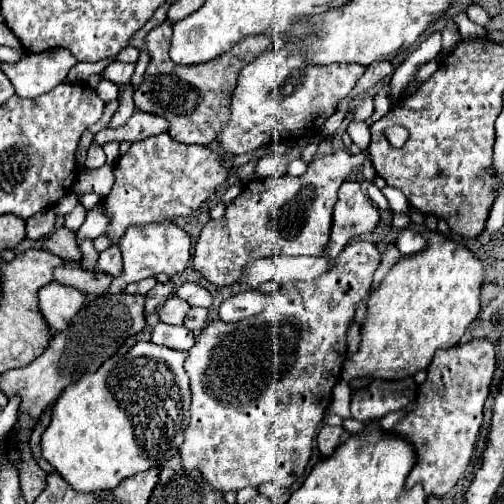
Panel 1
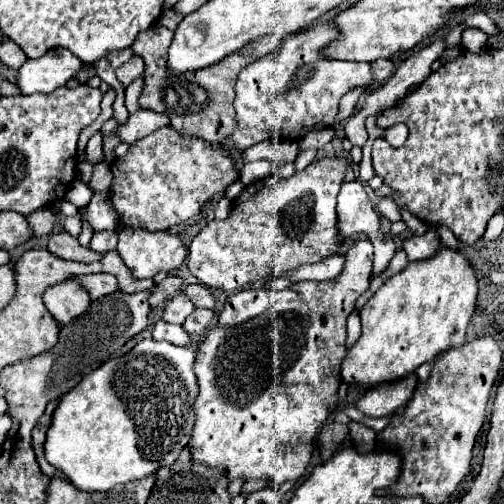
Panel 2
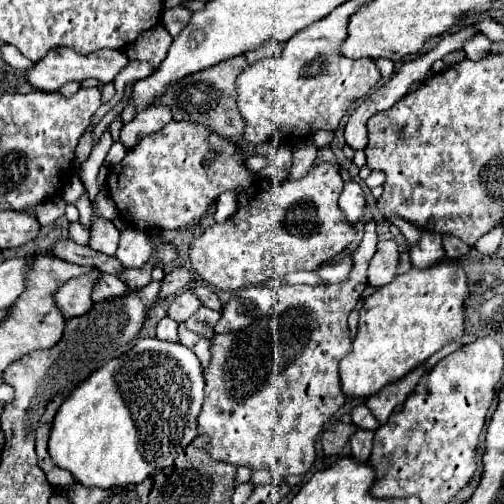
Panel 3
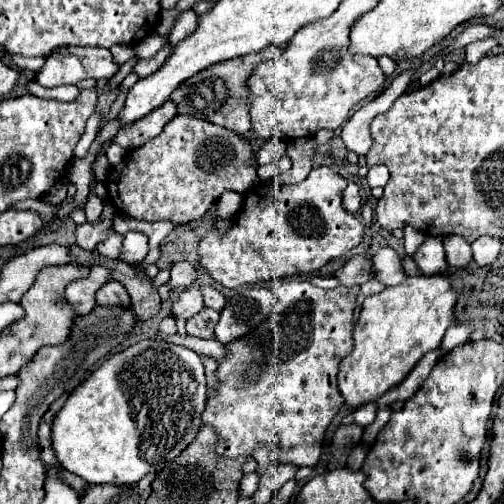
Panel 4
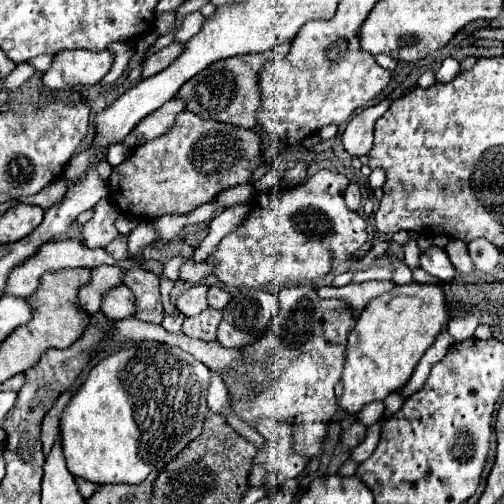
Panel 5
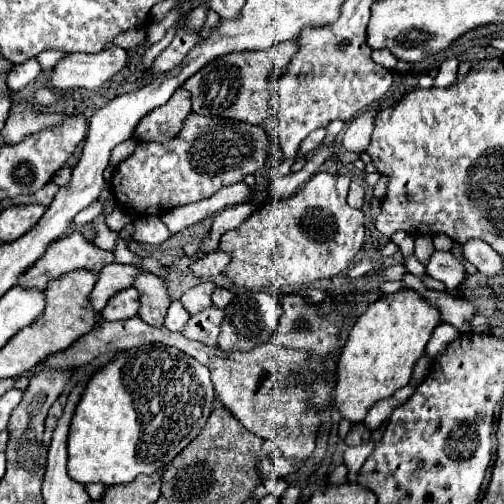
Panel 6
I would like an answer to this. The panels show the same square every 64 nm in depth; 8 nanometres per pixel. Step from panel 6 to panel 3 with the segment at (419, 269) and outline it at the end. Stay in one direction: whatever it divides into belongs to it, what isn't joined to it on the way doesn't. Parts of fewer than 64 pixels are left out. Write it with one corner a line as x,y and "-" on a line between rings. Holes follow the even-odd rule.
392,216
392,218
390,218
390,224
396,224
396,226
402,230
402,234
404,234
406,240
408,240
408,244
414,244
414,240
418,240
418,238
422,236
422,232
418,232
418,230
416,230
410,222
406,222
404,218
398,218
398,216
394,218
394,216

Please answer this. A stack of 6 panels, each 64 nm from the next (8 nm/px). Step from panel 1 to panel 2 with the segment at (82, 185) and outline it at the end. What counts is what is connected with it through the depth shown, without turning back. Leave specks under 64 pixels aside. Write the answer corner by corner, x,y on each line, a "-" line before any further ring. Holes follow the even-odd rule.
100,162
94,166
94,174
88,182
88,188
92,192
108,192
110,190
110,182
112,182
112,172
110,172
110,166
106,162

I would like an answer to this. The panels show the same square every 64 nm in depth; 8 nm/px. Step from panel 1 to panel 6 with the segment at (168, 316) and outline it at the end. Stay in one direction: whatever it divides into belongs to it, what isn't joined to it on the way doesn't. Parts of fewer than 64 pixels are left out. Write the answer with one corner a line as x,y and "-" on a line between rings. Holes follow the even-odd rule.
200,282
200,284
196,284
194,288
190,288
188,292
184,292
182,298
180,298
180,302
182,302
182,306
184,306
190,314
198,314
200,310
204,310
204,308
208,308
208,306
212,304
210,294
212,294
214,288
216,288
216,286
214,286
212,282

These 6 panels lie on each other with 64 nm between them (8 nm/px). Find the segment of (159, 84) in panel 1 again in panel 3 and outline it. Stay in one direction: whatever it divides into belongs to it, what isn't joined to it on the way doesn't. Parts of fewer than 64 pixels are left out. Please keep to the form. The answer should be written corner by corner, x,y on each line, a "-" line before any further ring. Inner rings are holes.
158,24
156,28
142,32
128,48
126,54
128,58
136,58
136,60
146,60
152,66
152,72
156,72
166,56
166,48
170,48
172,44
172,36
170,32
-
268,40
262,46
258,46
256,50
248,50
246,54
234,56
232,60
224,60
212,68
206,68
204,72
196,72
192,76
186,76
184,80
176,80
176,84
170,84
170,88
166,88
166,92
162,96
156,96
156,100
152,100
152,104
154,106
160,106
160,104
168,106
172,110
172,116
176,122
186,120
186,122
202,124
222,138
238,140
240,132
244,128
244,120
236,108
234,82
246,66
250,66
258,60
264,60
268,56
280,54
280,52
282,52
282,44
276,40

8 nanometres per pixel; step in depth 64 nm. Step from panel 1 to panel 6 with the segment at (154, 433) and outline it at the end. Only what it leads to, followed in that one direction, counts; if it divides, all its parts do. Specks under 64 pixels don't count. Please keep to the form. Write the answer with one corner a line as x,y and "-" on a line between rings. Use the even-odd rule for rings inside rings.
144,344
140,348
118,352
108,364
92,374
78,400
80,404
76,404
68,432
68,474
80,484
100,482
112,486
128,484
140,474
152,474
164,468
200,434
212,412
212,398
214,388
208,368
178,348

